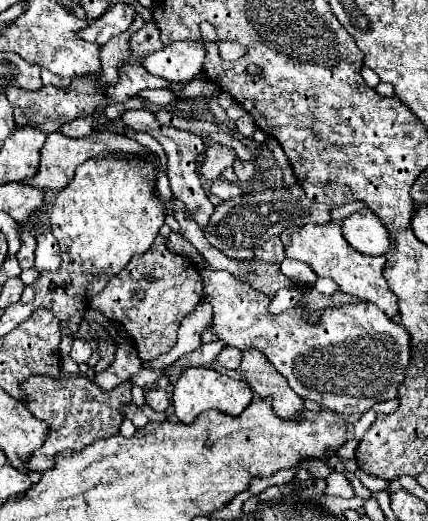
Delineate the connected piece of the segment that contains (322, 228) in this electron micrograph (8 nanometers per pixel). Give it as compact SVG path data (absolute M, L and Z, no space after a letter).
M304 224L304 226L298 226L298 228L286 228L282 234L280 234L280 240L284 244L284 250L286 250L286 256L288 258L294 258L294 260L300 260L300 262L306 262L318 276L326 276L326 278L332 278L338 286L340 286L340 292L346 292L350 296L358 296L360 300L366 300L366 302L374 302L378 308L382 308L388 316L396 316L398 314L398 298L392 294L386 278L382 276L382 268L384 268L384 256L366 256L366 254L360 254L356 252L342 236L342 230L338 224Z

